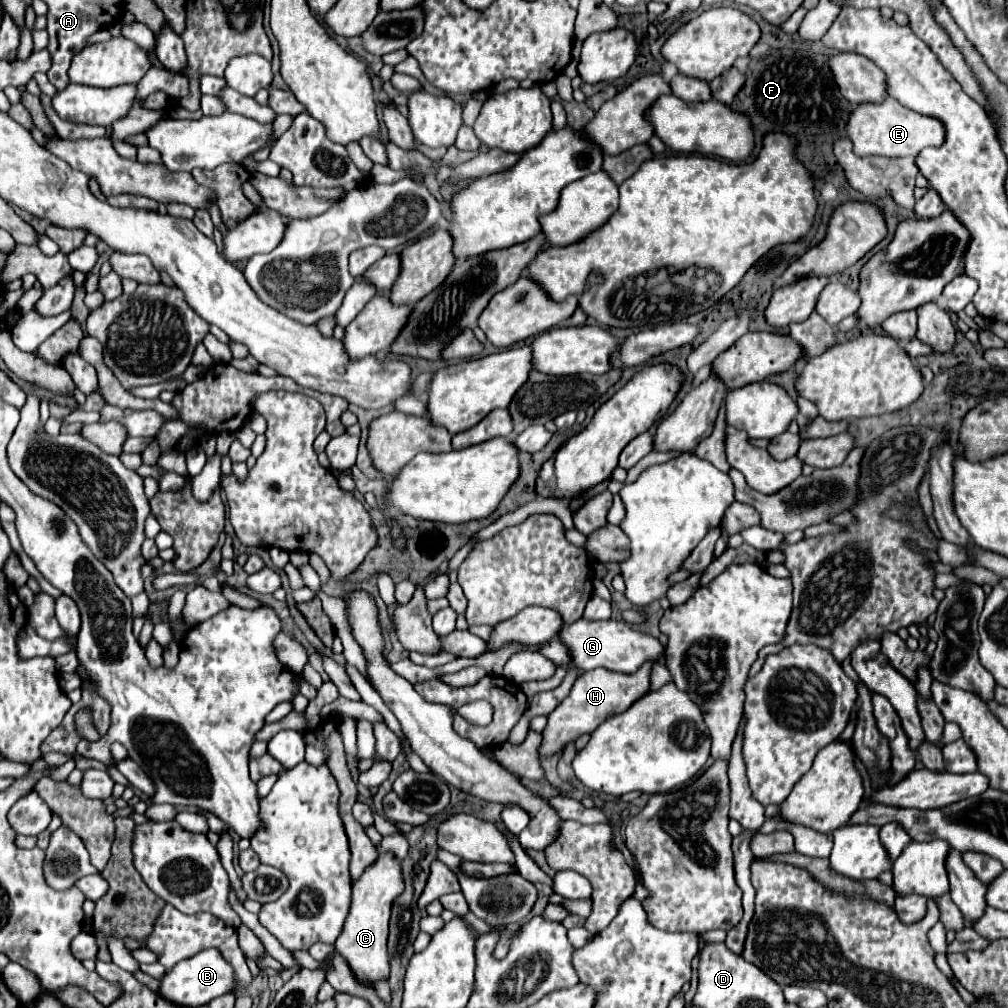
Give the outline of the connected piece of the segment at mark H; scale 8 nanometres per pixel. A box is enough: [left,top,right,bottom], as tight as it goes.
[538,665,650,759]

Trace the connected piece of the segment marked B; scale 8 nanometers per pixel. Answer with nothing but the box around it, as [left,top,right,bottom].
[160,949,232,1007]

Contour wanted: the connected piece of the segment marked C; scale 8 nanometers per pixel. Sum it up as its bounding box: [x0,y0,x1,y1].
[336,853,404,985]

